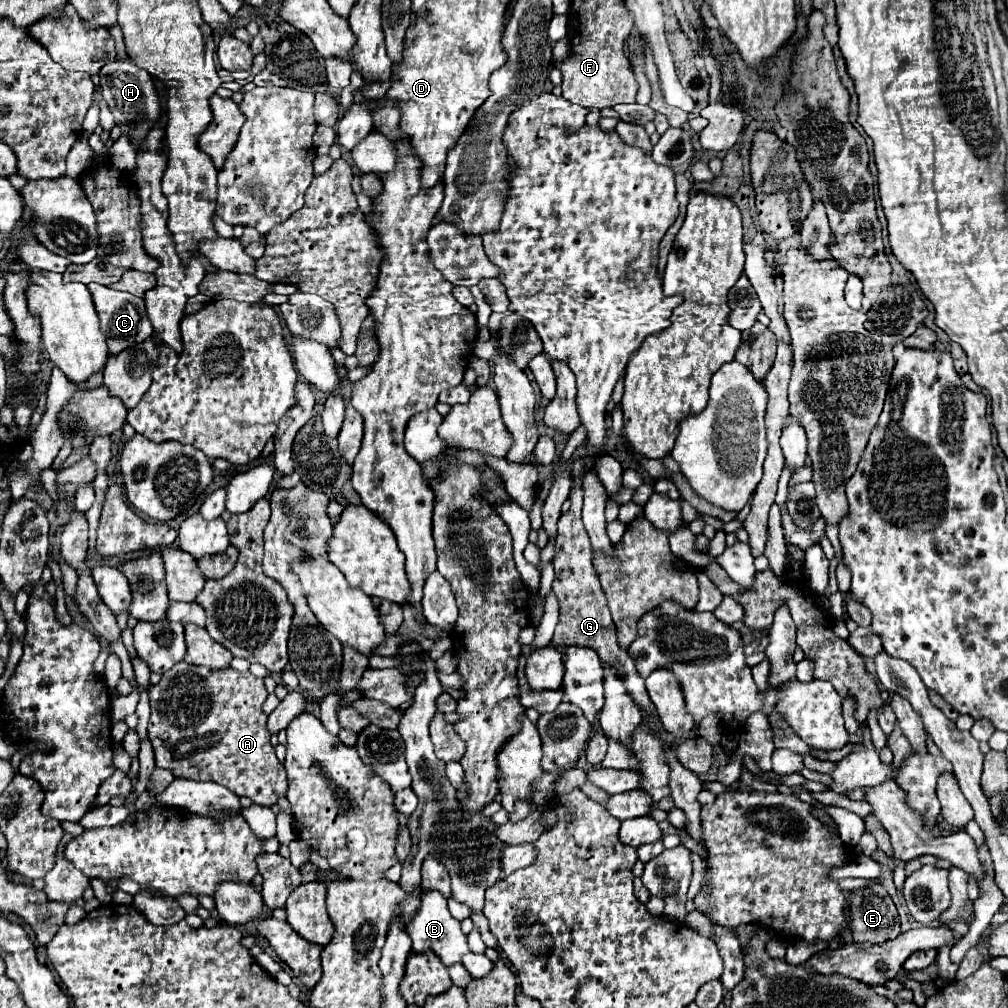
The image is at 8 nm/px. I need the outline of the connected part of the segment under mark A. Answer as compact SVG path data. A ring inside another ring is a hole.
M184 661L176 663L168 673L162 675L160 683L150 689L150 723L148 737L154 747L156 767L172 769L174 777L184 777L192 781L214 781L226 785L236 795L250 797L258 805L272 807L288 791L286 769L278 761L274 747L270 743L270 731L266 727L268 715L262 711L262 703L268 697L268 691L262 679L254 677L250 671L238 673L232 667L212 671L208 667L188 665ZM210 687L228 687L224 695L224 709L210 705Z

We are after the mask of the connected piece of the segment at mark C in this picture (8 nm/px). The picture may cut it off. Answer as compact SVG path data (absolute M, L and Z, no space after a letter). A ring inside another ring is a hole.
M90 283L88 285L90 293L92 293L92 299L94 299L94 305L96 305L96 311L100 315L100 321L102 321L102 331L108 339L108 351L112 355L152 337L152 323L150 319L146 317L146 309L144 309L144 301L138 299L138 297L132 297L128 293L122 293L122 291L114 291L110 287L104 287L104 285L98 285L98 283Z

